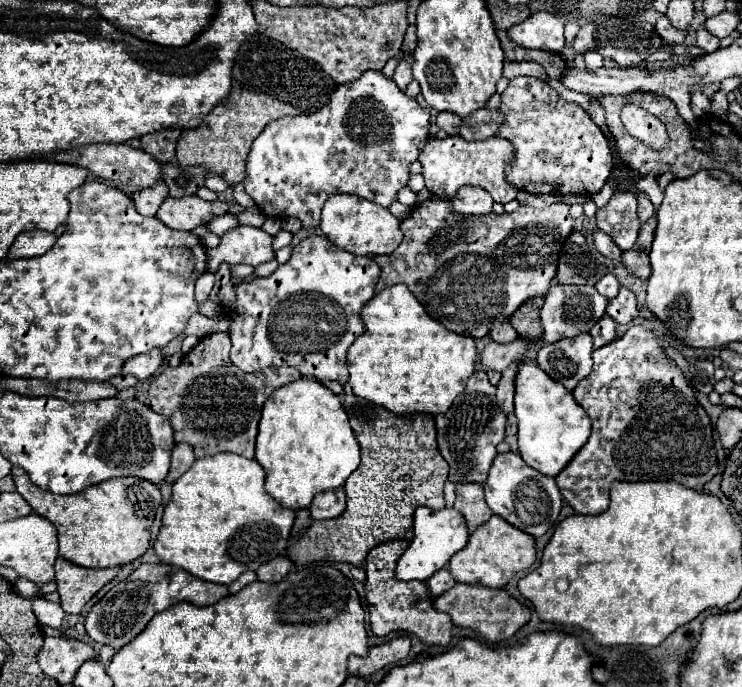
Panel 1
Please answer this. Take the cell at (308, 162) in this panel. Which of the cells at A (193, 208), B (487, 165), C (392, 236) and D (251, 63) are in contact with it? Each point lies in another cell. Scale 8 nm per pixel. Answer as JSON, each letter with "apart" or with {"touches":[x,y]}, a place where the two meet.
{"A":"apart","B":{"touches":[420,149]},"C":{"touches":[352,194]},"D":{"touches":[278,119]}}

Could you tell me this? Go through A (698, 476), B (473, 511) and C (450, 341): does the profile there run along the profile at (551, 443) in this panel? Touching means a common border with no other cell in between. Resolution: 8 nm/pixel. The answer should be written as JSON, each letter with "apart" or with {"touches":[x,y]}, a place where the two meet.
{"A":{"touches":[589,434]},"B":"apart","C":"apart"}

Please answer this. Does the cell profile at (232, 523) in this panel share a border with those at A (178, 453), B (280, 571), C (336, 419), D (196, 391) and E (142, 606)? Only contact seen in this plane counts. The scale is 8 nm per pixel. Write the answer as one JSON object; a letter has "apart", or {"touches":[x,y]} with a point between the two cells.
{"A":{"touches":[186,471]},"B":{"touches":[269,560]},"C":{"touches":[266,489]},"D":{"touches":[227,452]},"E":{"touches":[193,574]}}

